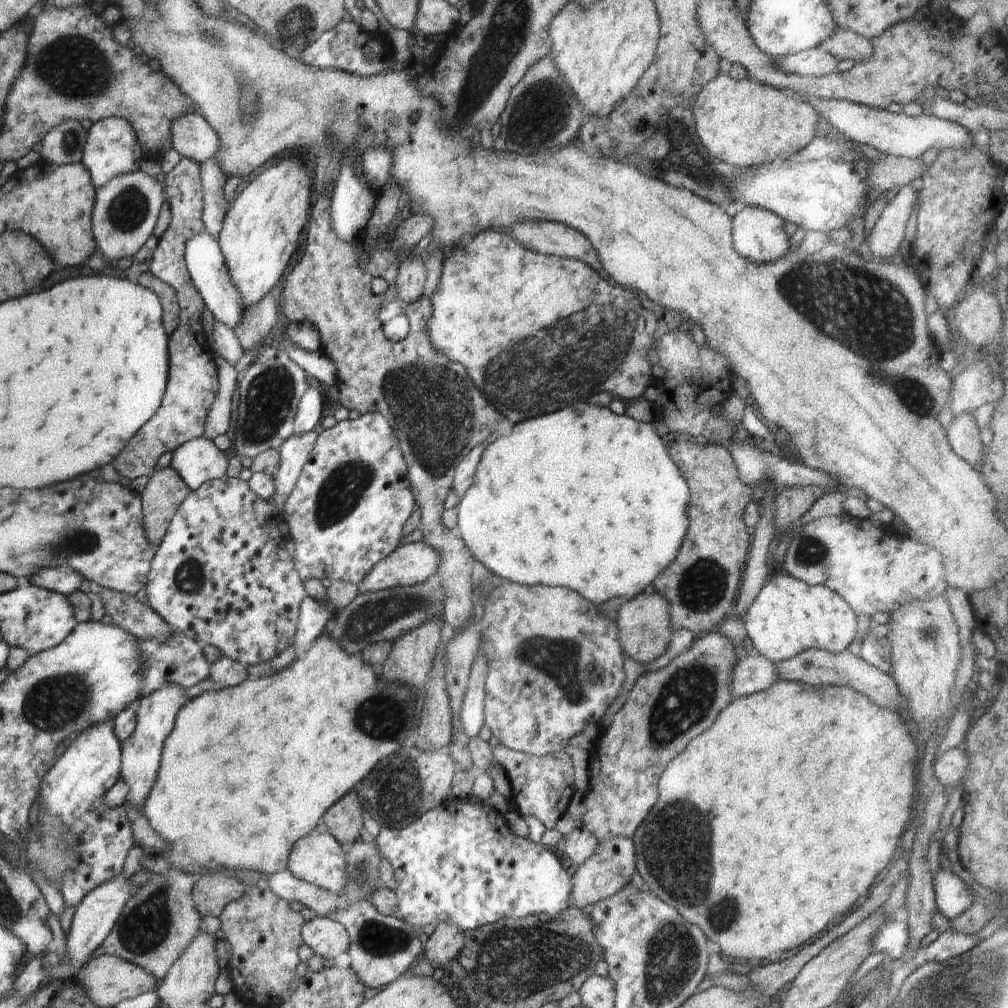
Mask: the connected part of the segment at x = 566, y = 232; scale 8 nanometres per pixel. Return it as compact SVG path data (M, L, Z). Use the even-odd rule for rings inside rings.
M522 222L514 226L512 236L528 250L534 250L540 254L554 254L560 258L582 260L588 266L592 266L604 280L612 282L612 278L604 272L590 240L570 226L556 224L556 222L552 224L550 222L540 222L540 224Z

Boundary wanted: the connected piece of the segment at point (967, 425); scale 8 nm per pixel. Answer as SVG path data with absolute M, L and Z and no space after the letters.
M972 414L954 416L952 422L946 426L946 436L948 436L950 448L968 464L980 464L982 458L985 458L985 450L982 452L982 442L980 442L980 432Z

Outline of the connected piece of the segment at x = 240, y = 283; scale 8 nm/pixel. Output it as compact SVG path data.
M296 156L280 160L278 164L270 166L268 170L265 169L256 178L252 178L247 185L243 185L239 195L229 203L230 208L224 216L222 232L220 232L217 242L224 254L230 278L234 282L234 286L238 288L238 292L242 296L242 304L246 309L252 304L260 302L282 278L282 274L288 268L288 262L297 248L298 238L302 234L304 224L309 221L309 212L314 199L314 176L306 164L308 164L308 158L302 158L302 162L300 162L300 158L296 158Z

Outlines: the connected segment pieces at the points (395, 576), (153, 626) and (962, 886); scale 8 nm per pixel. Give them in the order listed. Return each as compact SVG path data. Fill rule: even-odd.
M423 541L402 544L380 560L360 582L361 592L374 592L390 588L422 584L433 579L440 564L440 554Z
M103 589L98 595L102 596L112 624L120 626L136 639L166 642L175 633L150 605L143 604L134 595L112 589Z
M940 868L933 873L937 912L948 920L965 914L976 900L976 892L954 872Z

